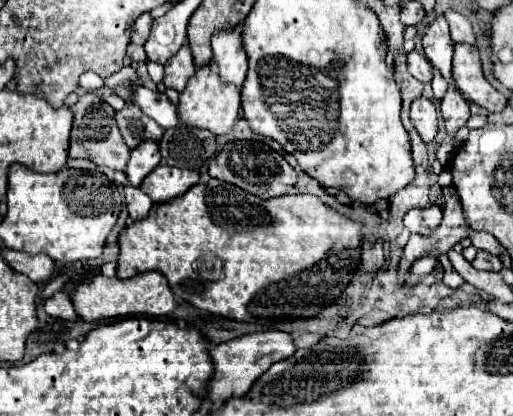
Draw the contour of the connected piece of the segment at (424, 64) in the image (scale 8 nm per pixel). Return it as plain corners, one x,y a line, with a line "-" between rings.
413,50
413,52
407,54
407,68
409,68
409,72
411,72
419,82
423,82
423,84
431,82
431,78
433,78
431,64
429,64
427,58
425,58
423,54
419,54
417,50

